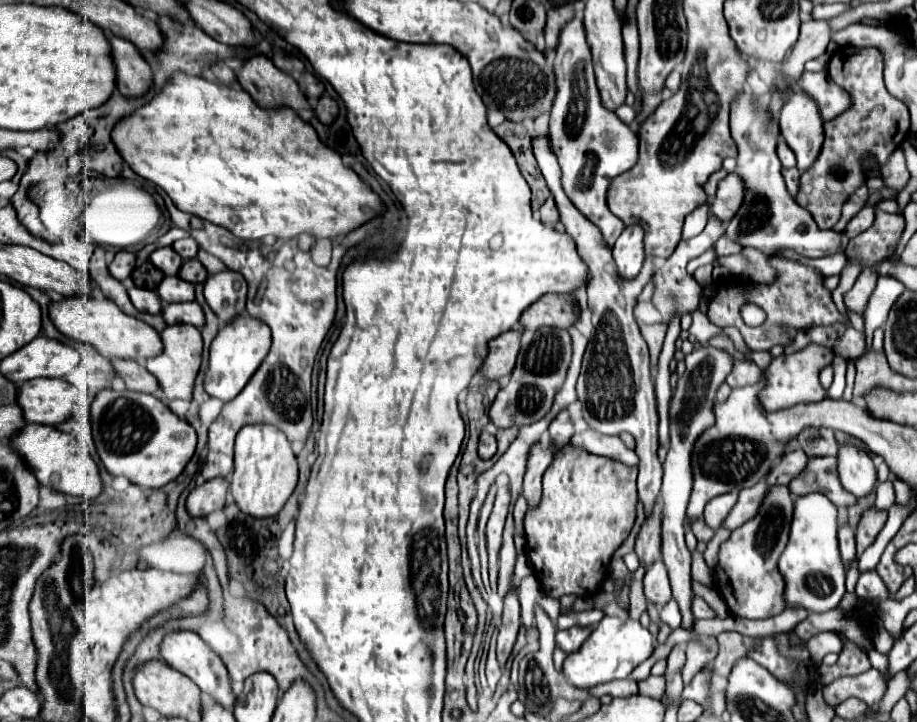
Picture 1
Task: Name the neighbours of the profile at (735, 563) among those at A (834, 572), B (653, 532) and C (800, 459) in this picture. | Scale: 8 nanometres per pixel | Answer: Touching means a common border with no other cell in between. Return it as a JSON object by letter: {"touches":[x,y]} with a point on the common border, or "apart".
{"A":{"touches":[782,553]},"B":"apart","C":{"touches":[779,484]}}

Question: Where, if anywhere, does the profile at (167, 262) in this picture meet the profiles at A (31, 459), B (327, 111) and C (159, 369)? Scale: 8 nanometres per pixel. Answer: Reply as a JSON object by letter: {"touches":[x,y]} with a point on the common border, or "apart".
{"A":"apart","B":"apart","C":"apart"}

